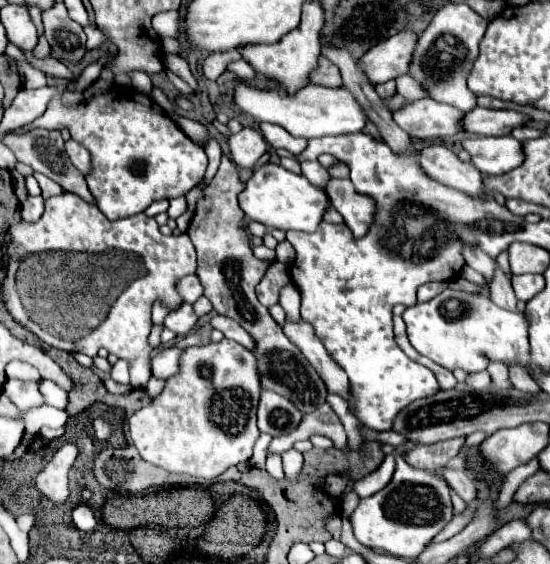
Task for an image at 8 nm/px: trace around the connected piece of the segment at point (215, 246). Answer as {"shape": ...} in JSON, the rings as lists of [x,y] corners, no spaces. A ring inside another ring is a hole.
{"shape":[[[222,154],[220,168],[216,176],[202,188],[202,198],[198,198],[196,212],[186,230],[198,252],[198,278],[202,280],[204,296],[212,302],[214,310],[236,320],[256,340],[258,348],[254,356],[258,358],[262,386],[292,400],[300,412],[312,412],[326,402],[328,392],[310,362],[302,358],[302,352],[292,346],[292,342],[284,336],[282,326],[274,322],[268,308],[256,298],[254,286],[268,270],[268,262],[262,262],[252,254],[250,236],[244,228],[244,212],[238,206],[238,194],[242,190],[244,182],[238,176],[238,168],[226,154]]]}

